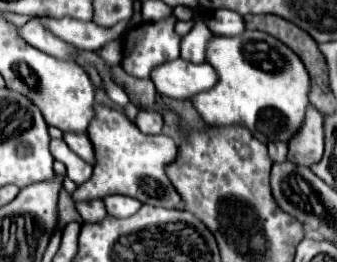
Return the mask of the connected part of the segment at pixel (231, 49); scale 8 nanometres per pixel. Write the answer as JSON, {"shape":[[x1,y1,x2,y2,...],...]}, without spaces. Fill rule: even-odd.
{"shape":[[245,30,239,36,213,36,205,48,205,60,217,70,219,80,211,90,205,90,203,94,195,94,191,98,191,104,201,114,201,118,211,126,229,126,229,124,243,124,251,130,251,134,267,142,287,142,301,126,305,118,305,110,309,106,309,74,297,54,289,50,283,42,277,38,257,32,257,30]]}

